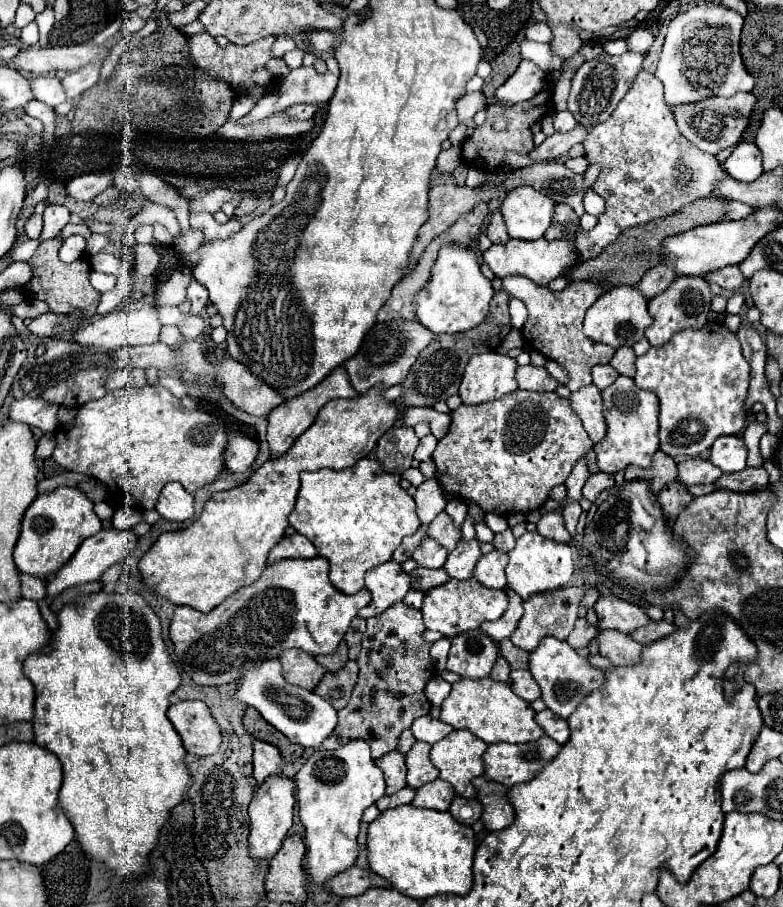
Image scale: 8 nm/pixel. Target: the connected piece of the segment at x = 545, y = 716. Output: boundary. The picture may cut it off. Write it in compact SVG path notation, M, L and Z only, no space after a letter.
M543 710L539 714L535 714L535 722L543 728L545 736L553 738L559 744L565 744L569 738L569 726L567 720L559 718L557 714L551 714L551 710Z

